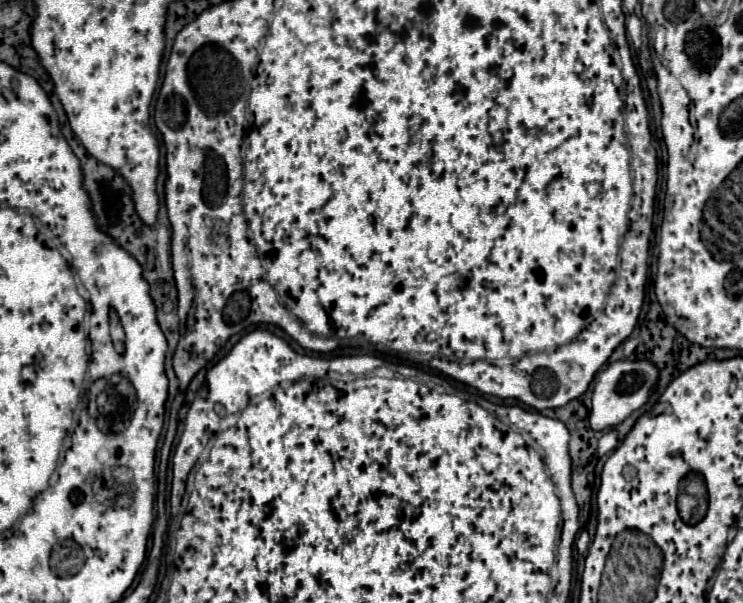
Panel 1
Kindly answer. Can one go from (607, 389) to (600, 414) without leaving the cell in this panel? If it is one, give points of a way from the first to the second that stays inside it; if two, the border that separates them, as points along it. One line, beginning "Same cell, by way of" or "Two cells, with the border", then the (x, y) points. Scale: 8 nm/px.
Same cell, by way of (598, 402)

